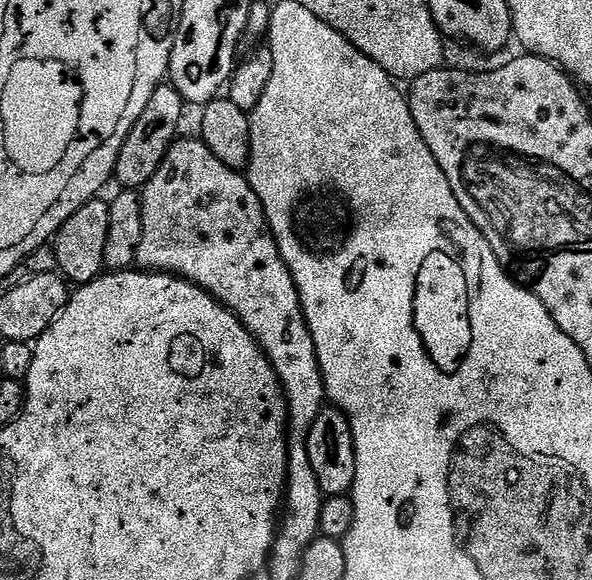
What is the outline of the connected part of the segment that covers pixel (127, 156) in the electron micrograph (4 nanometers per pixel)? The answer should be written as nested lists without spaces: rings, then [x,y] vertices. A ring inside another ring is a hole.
[[[164,82],[157,90],[153,90],[153,98],[149,98],[141,118],[137,118],[133,130],[129,130],[129,134],[122,137],[118,145],[119,157],[115,163],[114,179],[120,180],[123,183],[120,185],[124,189],[142,190],[149,182],[149,178],[157,174],[157,166],[165,162],[165,154],[169,154],[171,145],[180,135],[179,127],[183,124],[183,108],[185,109],[185,101],[171,83]]]

